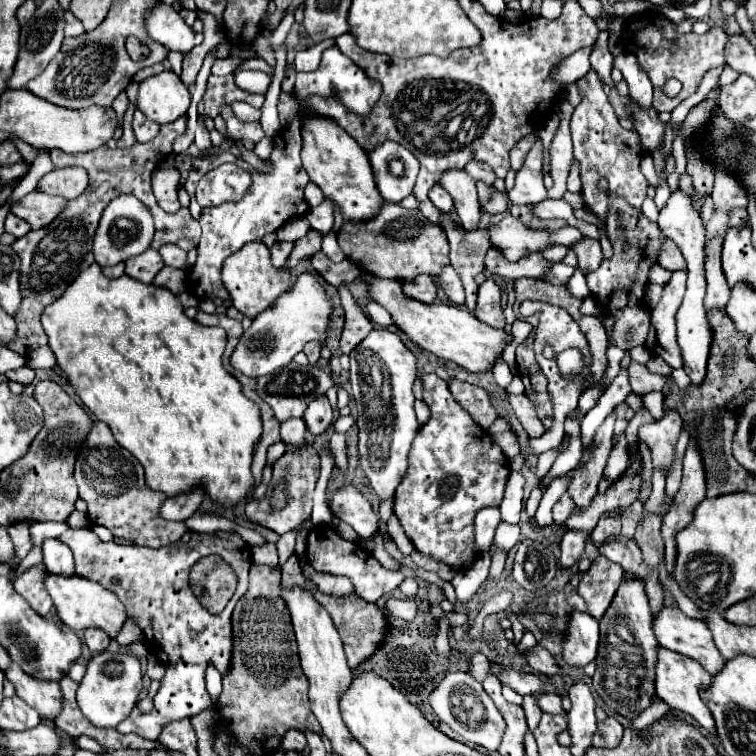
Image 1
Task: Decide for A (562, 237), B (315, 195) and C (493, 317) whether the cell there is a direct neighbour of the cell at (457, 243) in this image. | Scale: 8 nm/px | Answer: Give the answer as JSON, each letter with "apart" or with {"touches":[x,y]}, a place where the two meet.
{"A":{"touches":[489,237]},"B":"apart","C":{"touches":[476,299]}}

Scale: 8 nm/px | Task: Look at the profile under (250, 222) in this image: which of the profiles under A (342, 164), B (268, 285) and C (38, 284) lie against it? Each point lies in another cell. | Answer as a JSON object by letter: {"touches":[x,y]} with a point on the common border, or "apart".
{"A":{"touches":[300,151]},"B":{"touches":[226,260]},"C":{"touches":[199,225]}}

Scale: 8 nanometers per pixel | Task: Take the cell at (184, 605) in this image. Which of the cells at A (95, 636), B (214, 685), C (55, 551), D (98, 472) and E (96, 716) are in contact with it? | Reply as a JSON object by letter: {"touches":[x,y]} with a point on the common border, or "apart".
{"A":"apart","B":{"touches":[204,677]},"C":{"touches":[71,551]},"D":{"touches":[149,546]},"E":{"touches":[125,718]}}

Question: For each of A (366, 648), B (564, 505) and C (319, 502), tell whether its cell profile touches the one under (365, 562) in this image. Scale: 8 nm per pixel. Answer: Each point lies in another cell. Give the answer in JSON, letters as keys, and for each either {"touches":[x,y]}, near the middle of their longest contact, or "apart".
{"A":{"touches":[363,598]},"B":"apart","C":{"touches":[322,524]}}

